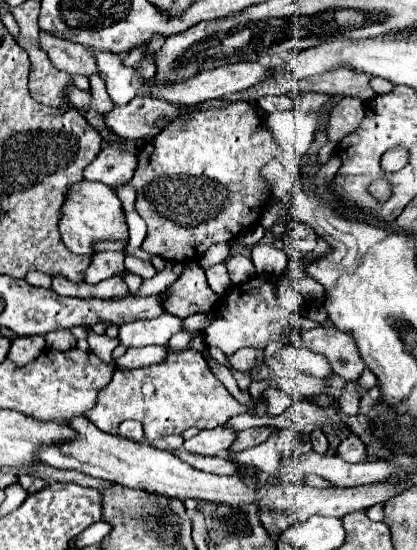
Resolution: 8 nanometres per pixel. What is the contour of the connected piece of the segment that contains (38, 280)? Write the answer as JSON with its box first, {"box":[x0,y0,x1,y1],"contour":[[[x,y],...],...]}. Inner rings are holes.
{"box":[24,272,50,288],"contour":[[[28,272],[24,276],[24,280],[30,284],[30,286],[36,286],[36,288],[50,288],[50,276],[46,276],[44,272]]]}

